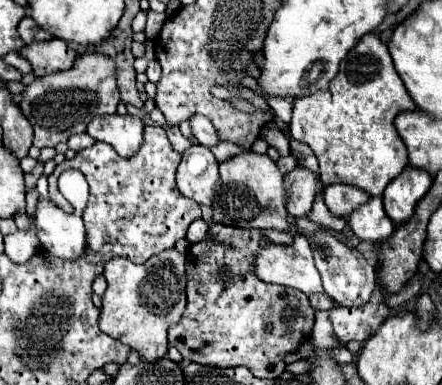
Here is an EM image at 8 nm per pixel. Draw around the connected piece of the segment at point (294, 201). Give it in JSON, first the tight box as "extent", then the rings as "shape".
{"extent":[284,166,324,218],"shape":[[[296,166],[288,172],[284,176],[284,184],[288,190],[288,214],[294,218],[308,216],[316,194],[324,190],[320,176],[304,166]]]}

